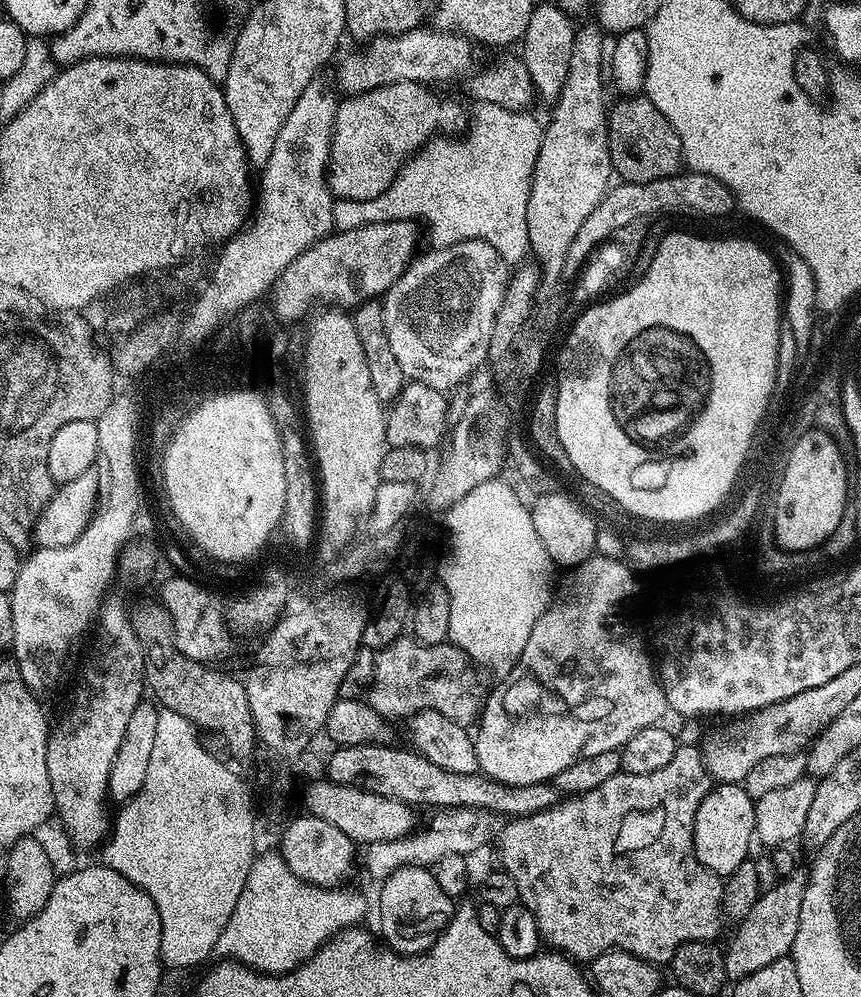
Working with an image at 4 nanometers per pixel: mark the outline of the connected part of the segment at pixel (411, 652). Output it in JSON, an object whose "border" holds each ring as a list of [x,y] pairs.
{"border":[[[411,635],[398,637],[386,651],[375,653],[376,665],[372,683],[366,689],[368,705],[378,714],[407,718],[422,710],[438,710],[454,722],[465,726],[477,723],[486,699],[486,688],[480,685],[478,669],[468,655],[451,642],[422,644]]]}

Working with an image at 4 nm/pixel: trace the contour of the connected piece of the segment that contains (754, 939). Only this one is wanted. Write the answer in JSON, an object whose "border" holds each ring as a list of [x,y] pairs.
{"border":[[[797,870],[791,876],[777,879],[776,887],[768,892],[761,892],[758,902],[750,909],[750,914],[735,925],[736,933],[732,936],[728,948],[723,949],[724,965],[729,981],[745,980],[754,970],[778,962],[778,958],[789,955],[794,946],[794,934],[798,934],[798,922],[802,914],[802,898],[808,885],[808,872]]]}

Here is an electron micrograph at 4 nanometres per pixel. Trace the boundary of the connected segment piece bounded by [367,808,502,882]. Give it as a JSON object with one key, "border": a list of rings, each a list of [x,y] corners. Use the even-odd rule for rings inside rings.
{"border":[[[442,808],[431,813],[428,825],[424,829],[413,830],[409,836],[403,836],[390,842],[369,844],[370,871],[367,875],[376,882],[387,880],[399,868],[423,868],[434,866],[450,854],[467,857],[468,852],[476,852],[483,844],[497,839],[502,820],[497,813],[486,812],[478,808]]]}

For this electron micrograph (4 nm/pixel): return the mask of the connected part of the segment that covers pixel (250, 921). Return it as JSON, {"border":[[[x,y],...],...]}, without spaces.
{"border":[[[257,855],[242,898],[238,898],[238,906],[234,906],[234,914],[230,914],[230,922],[226,922],[226,930],[218,938],[215,955],[265,974],[292,972],[299,964],[305,964],[327,940],[363,921],[360,919],[368,912],[367,902],[356,892],[340,891],[344,890],[333,891],[331,895],[284,896],[283,882],[276,880],[272,884],[271,858]]]}

